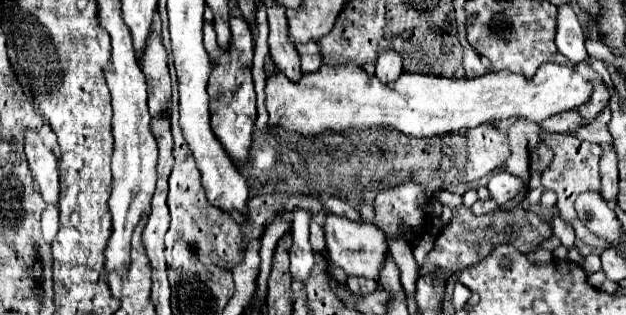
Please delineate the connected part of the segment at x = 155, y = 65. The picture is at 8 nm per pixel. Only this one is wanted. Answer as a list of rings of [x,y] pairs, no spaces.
[[[155,33],[149,35],[149,43],[145,43],[145,55],[139,59],[139,67],[143,75],[147,77],[147,89],[149,89],[149,113],[151,117],[161,117],[161,113],[167,111],[171,101],[171,79],[169,79],[169,67],[167,67],[167,51],[161,43],[161,35]]]

